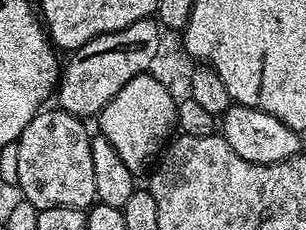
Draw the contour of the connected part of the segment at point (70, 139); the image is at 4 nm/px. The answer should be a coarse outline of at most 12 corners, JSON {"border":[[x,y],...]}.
{"border":[[40,109],[21,132],[17,183],[45,208],[96,201],[84,119]]}

